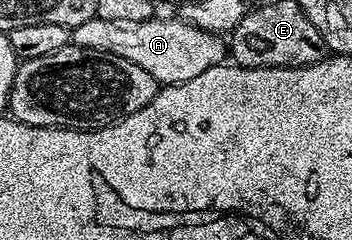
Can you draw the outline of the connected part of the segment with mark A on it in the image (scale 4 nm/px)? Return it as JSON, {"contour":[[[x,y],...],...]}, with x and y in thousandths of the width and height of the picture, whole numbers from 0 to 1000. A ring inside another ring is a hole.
{"contour":[[[270,71],[207,117],[205,179],[216,196],[352,238],[375,254],[375,271],[398,271],[398,288],[412,288],[455,354],[545,338],[545,321],[580,304],[580,288],[622,275],[648,229],[648,179],[628,142],[526,96],[511,71],[409,88],[307,88]]]}

